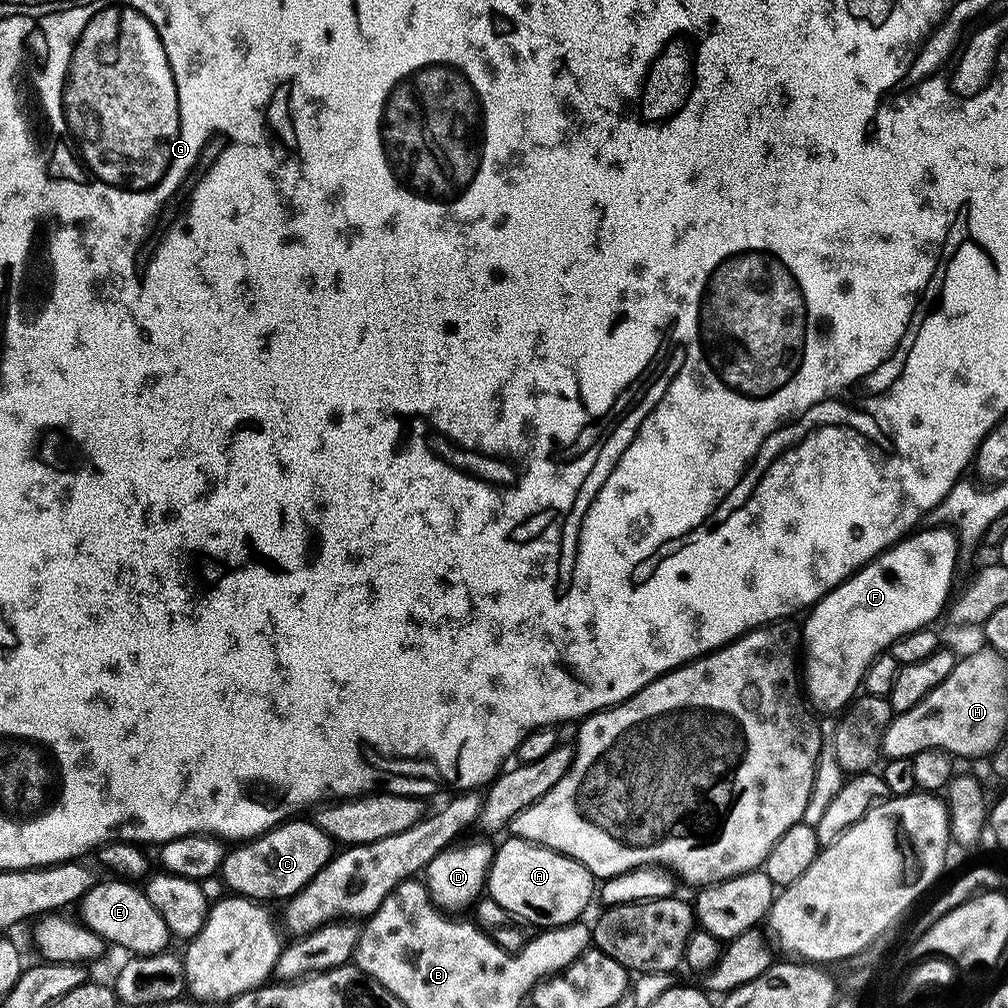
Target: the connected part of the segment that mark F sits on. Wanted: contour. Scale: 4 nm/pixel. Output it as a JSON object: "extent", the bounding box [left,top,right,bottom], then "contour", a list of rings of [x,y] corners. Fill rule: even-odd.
{"extent":[802,526,960,713],"contour":[[[947,526],[925,527],[889,548],[877,560],[870,561],[844,584],[827,592],[807,613],[808,621],[802,624],[802,688],[809,705],[817,713],[843,713],[861,695],[860,683],[867,678],[872,663],[883,652],[885,655],[899,640],[906,638],[906,634],[932,628],[935,620],[945,615],[954,596],[952,583],[956,580],[956,562],[960,552],[960,538],[953,529]]]}

